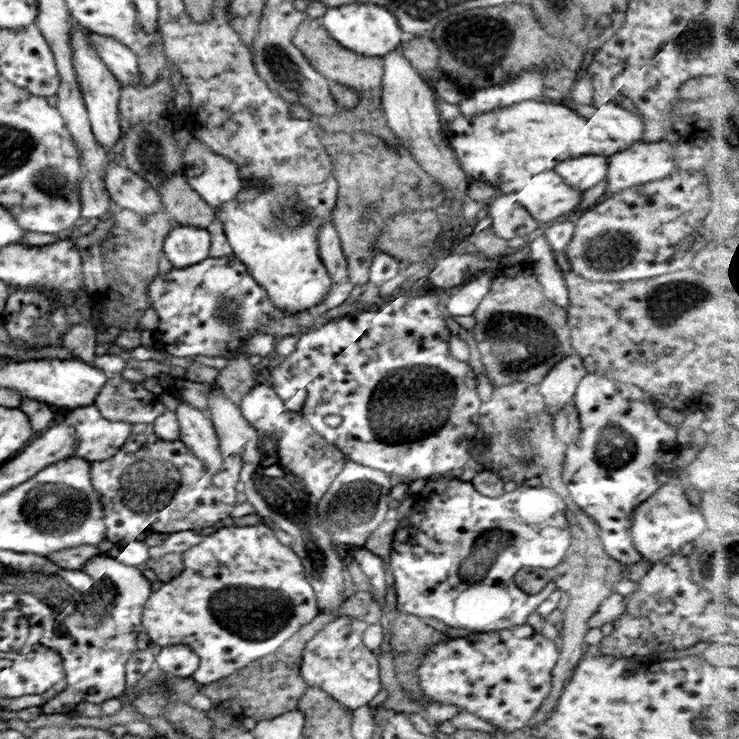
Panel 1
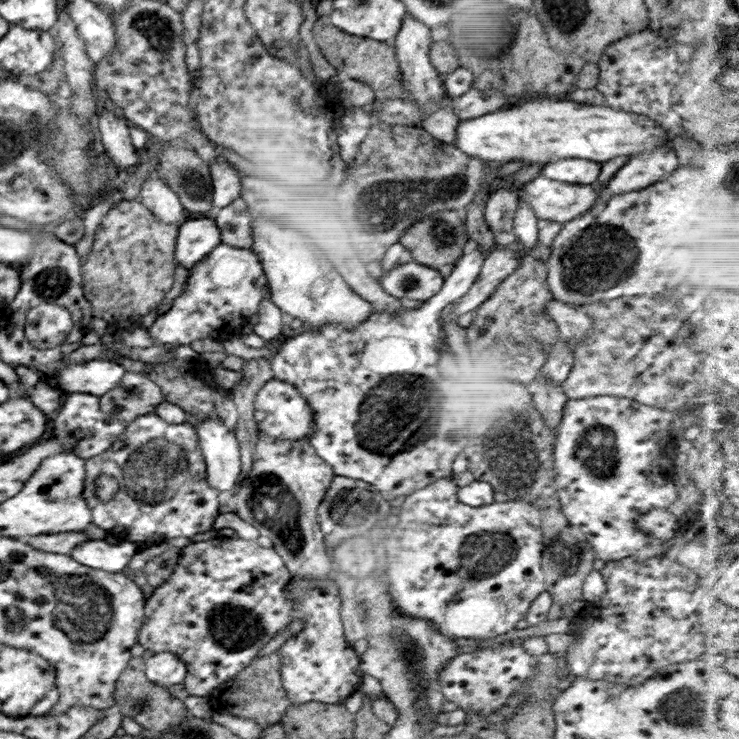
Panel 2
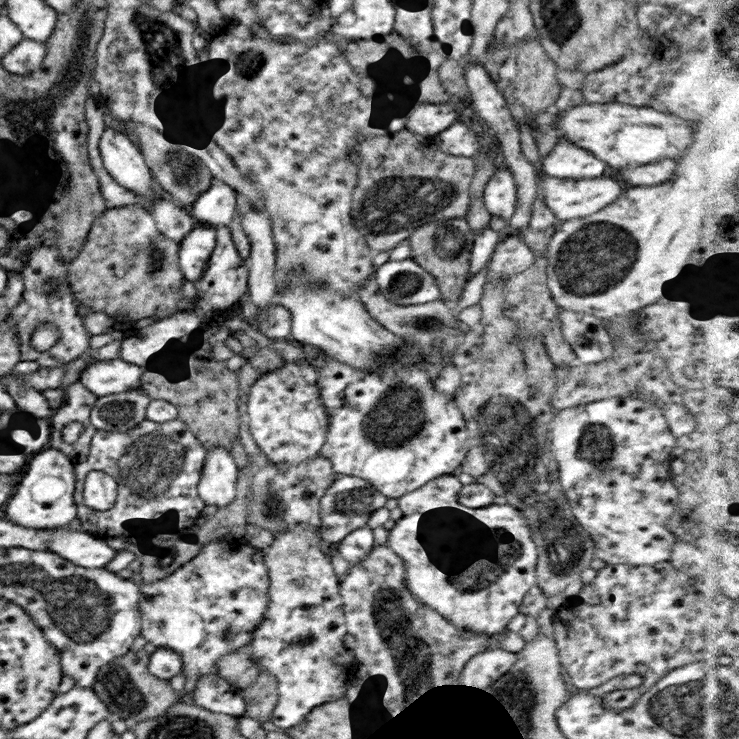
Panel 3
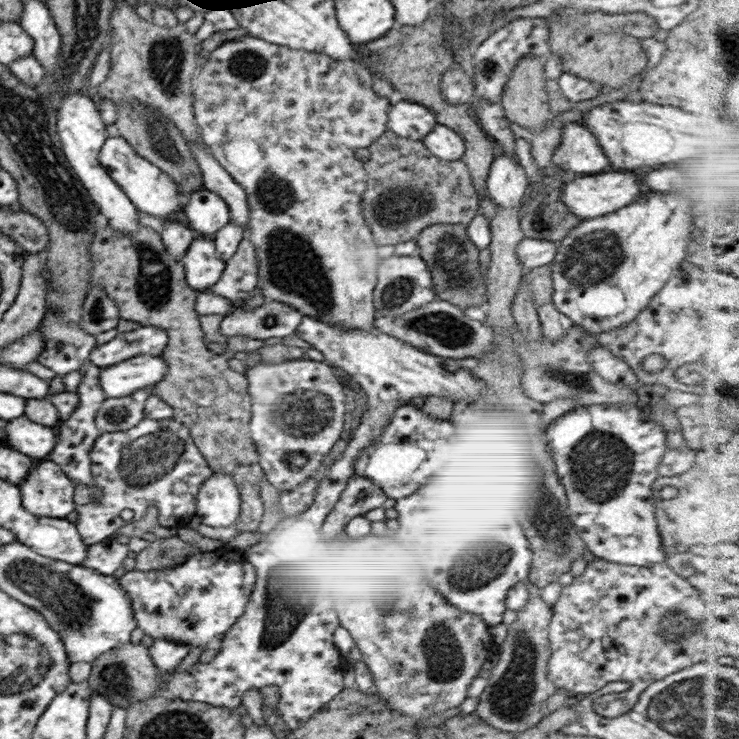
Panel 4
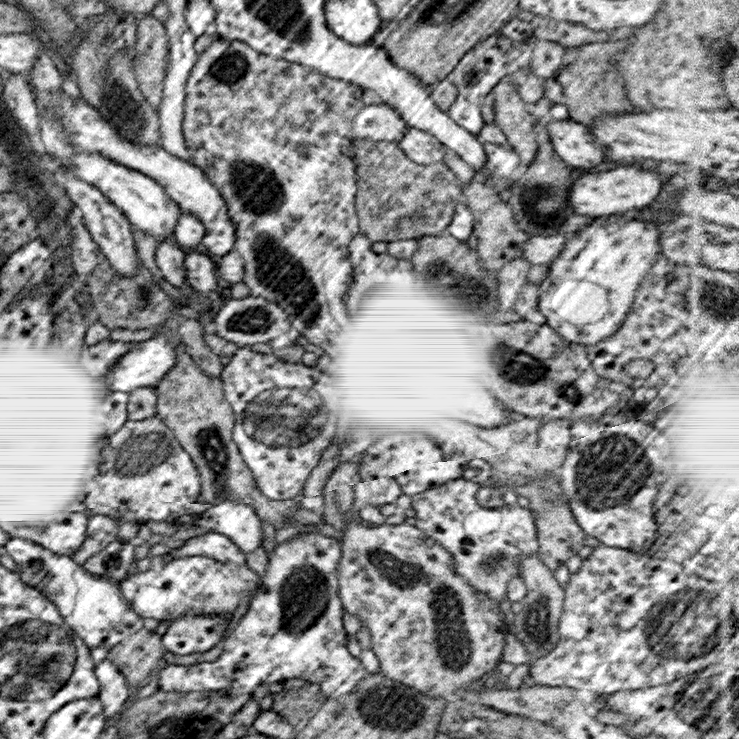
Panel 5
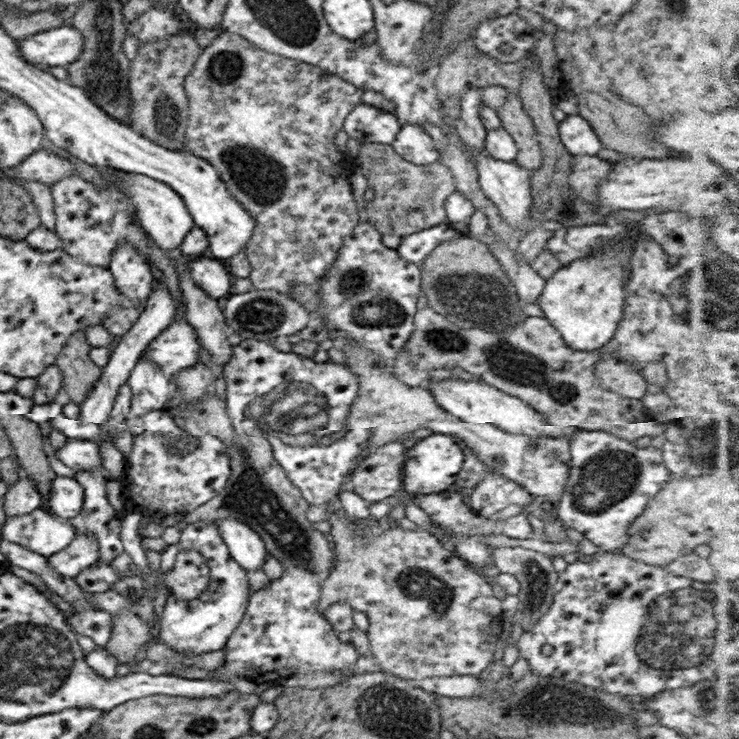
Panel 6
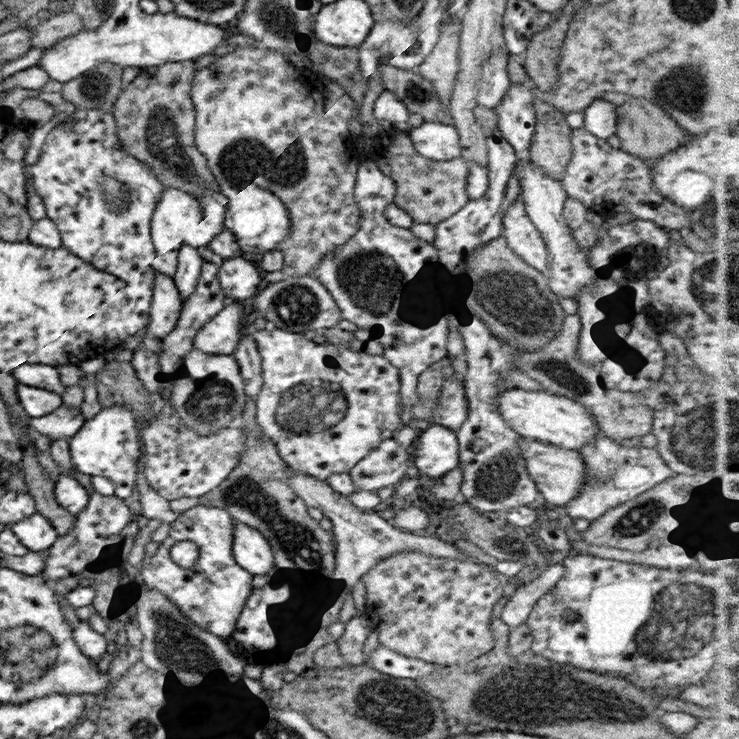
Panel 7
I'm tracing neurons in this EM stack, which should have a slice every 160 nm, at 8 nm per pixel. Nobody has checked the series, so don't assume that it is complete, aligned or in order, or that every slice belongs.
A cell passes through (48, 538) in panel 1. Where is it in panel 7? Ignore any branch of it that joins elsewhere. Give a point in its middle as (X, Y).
(69, 493)

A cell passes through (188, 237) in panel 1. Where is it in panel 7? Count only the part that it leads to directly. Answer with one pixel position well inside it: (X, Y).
(239, 280)

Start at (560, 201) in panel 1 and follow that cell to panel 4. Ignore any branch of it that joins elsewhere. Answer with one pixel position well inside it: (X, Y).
(588, 197)

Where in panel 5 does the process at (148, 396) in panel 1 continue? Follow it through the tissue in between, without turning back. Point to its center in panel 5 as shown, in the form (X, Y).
(108, 418)

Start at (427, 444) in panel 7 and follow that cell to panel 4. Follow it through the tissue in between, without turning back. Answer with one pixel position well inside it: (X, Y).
(415, 450)

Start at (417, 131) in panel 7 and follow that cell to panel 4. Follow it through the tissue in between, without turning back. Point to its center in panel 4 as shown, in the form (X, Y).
(445, 145)

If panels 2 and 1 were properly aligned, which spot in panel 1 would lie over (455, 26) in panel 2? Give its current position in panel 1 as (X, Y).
(445, 36)

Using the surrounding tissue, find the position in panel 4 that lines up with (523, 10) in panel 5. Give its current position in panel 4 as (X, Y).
(538, 7)

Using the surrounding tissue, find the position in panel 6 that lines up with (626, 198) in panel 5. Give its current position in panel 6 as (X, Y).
(628, 195)

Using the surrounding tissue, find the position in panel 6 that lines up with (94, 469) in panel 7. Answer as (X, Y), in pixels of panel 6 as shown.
(95, 477)

